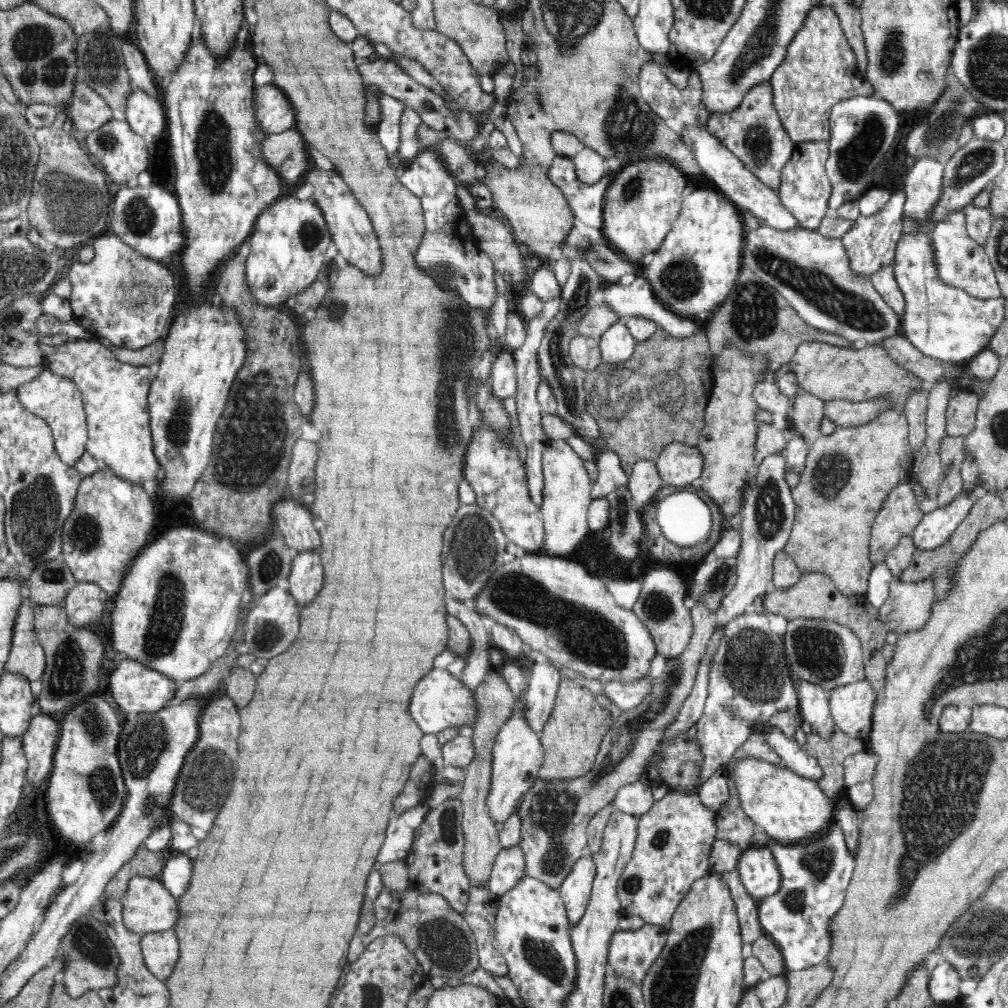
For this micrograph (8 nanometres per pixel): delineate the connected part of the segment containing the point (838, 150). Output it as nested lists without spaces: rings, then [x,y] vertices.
[[[875,95],[854,96],[848,100],[836,103],[831,110],[828,120],[830,125],[829,157],[826,161],[826,170],[831,180],[831,196],[828,210],[834,213],[842,204],[855,202],[864,195],[872,185],[872,172],[882,162],[882,158],[894,138],[898,138],[899,124],[898,111],[887,100],[882,100]]]

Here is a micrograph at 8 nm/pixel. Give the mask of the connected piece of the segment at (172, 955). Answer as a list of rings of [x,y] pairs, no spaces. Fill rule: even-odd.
[[[175,929],[143,935],[141,948],[147,970],[155,978],[165,982],[174,972],[176,961],[179,960],[179,943]]]

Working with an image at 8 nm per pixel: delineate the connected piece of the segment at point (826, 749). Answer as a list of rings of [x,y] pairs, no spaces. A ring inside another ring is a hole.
[[[807,730],[805,751],[813,756],[822,767],[822,778],[818,786],[830,798],[838,797],[845,790],[844,760],[850,754],[867,750],[862,739],[850,738],[847,734],[837,730],[832,738],[824,739],[814,730]]]

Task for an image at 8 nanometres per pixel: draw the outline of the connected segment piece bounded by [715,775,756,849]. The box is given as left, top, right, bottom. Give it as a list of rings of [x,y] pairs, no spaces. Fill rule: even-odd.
[[[728,775],[727,780],[729,788],[729,801],[716,817],[716,834],[715,838],[720,840],[729,840],[732,844],[737,844],[741,848],[749,848],[754,836],[754,827],[756,824],[753,820],[744,814],[740,806],[739,794],[737,788]]]

